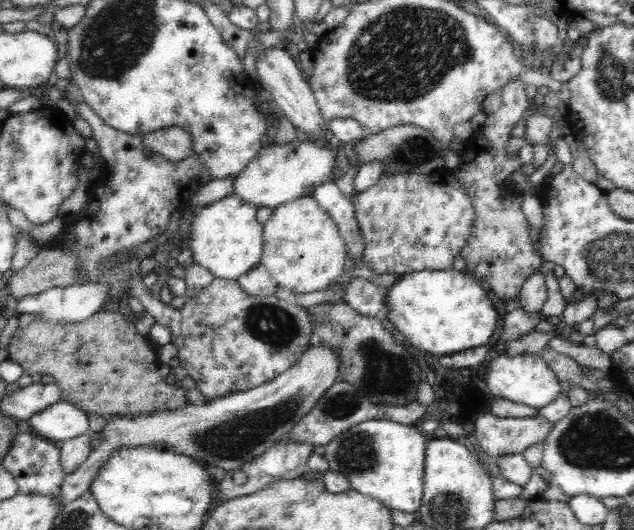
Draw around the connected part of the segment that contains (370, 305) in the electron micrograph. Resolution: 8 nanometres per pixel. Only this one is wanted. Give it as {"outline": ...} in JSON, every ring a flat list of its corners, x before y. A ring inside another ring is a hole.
{"outline":[[355,278,351,280,349,288,346,288,344,300,361,316,375,318,382,315,383,298,379,288,371,282,367,282,365,278]]}

